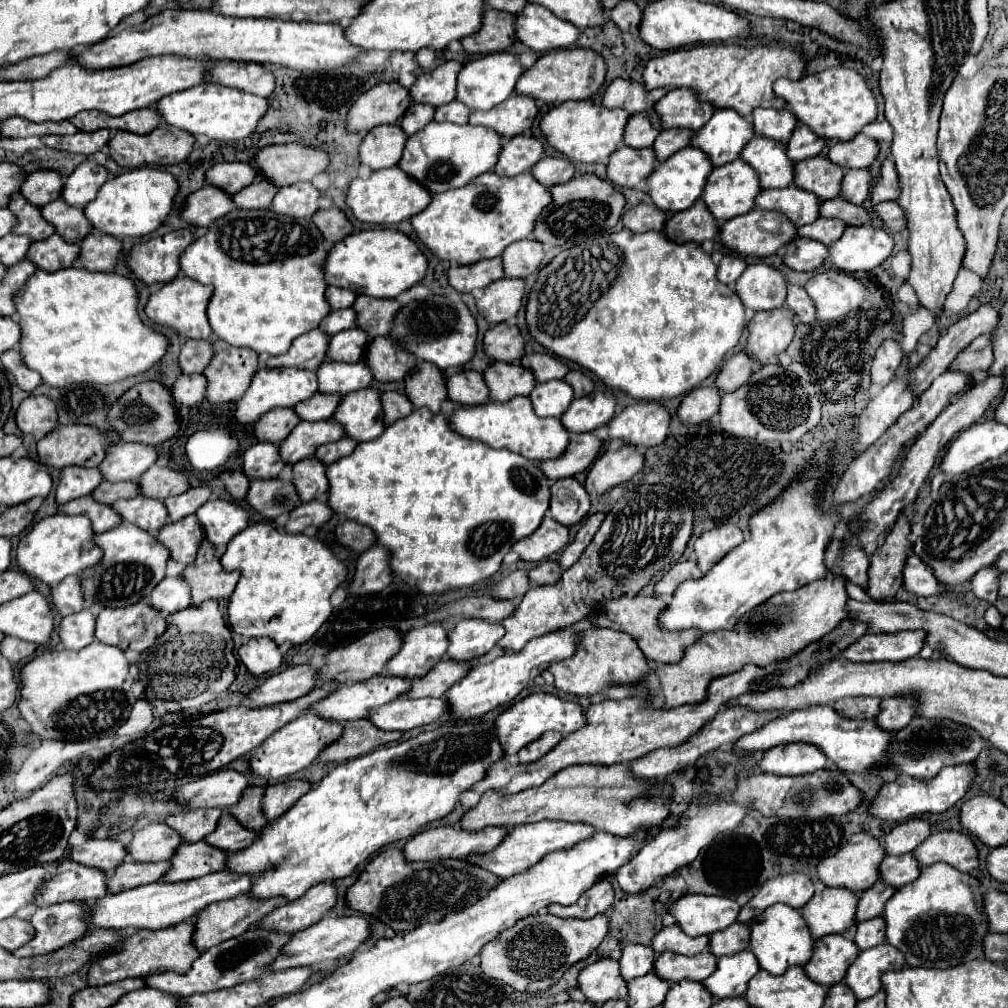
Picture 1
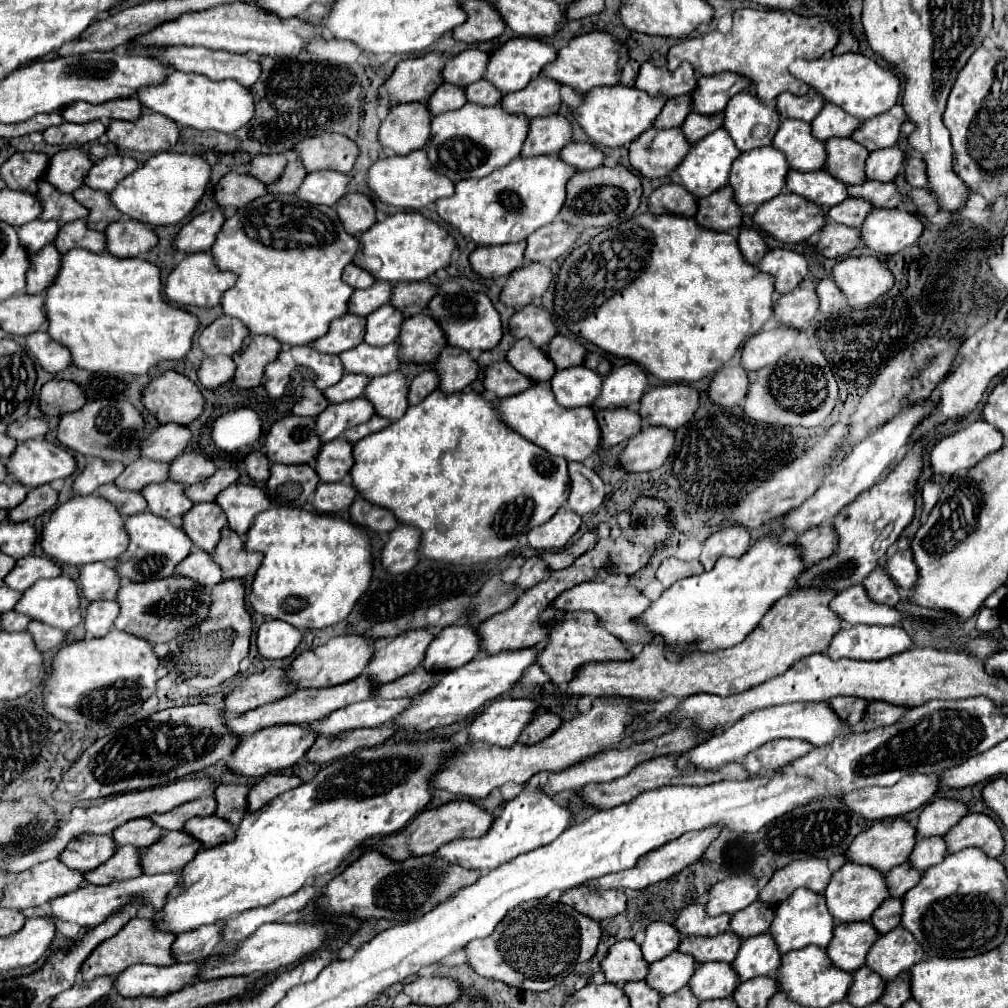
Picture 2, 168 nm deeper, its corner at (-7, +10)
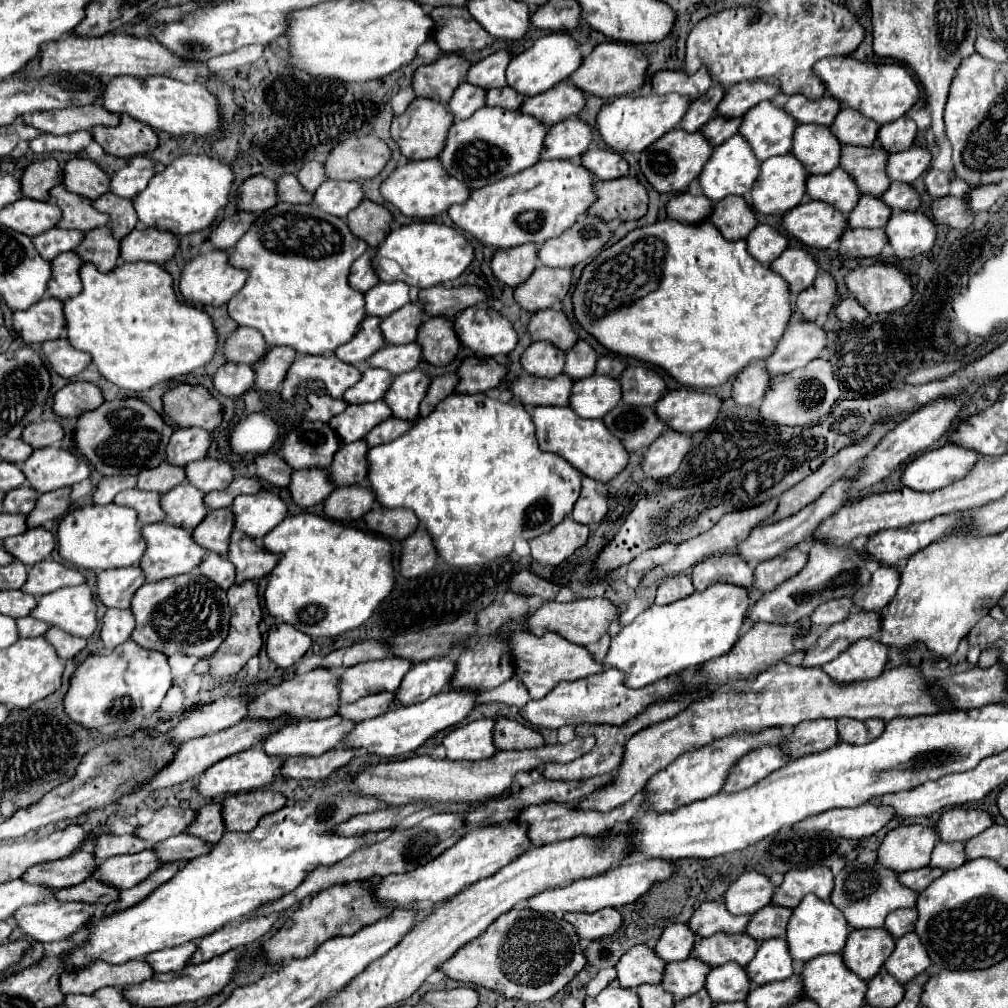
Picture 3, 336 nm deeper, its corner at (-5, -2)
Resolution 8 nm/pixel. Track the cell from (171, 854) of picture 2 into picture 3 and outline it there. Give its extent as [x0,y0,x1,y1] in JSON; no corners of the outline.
[93,848,165,890]

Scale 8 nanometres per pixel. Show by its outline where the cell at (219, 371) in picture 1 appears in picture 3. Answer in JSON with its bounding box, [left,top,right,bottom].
[255,346,295,392]

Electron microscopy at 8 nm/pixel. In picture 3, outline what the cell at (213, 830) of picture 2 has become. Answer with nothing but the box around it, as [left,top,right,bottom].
[153,834,209,862]

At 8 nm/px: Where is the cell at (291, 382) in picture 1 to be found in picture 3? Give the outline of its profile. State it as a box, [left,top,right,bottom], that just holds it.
[281,356,361,398]

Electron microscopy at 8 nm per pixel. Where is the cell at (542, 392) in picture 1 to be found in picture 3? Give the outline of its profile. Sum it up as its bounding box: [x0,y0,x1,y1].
[569,376,621,418]

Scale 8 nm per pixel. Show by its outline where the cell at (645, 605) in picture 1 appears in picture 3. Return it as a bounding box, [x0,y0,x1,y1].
[527,598,621,646]

